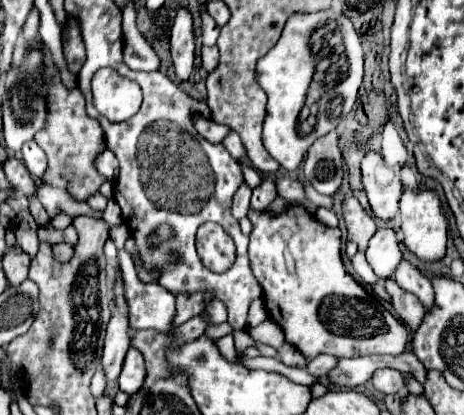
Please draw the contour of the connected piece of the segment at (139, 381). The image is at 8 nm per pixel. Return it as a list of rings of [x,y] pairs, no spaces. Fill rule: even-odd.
[[[130,347],[128,353],[126,353],[126,359],[124,359],[124,367],[122,367],[122,373],[118,377],[118,383],[120,383],[120,391],[128,393],[128,395],[134,395],[136,391],[140,391],[140,387],[144,385],[144,379],[146,379],[146,365],[144,365],[144,357],[138,349]]]

